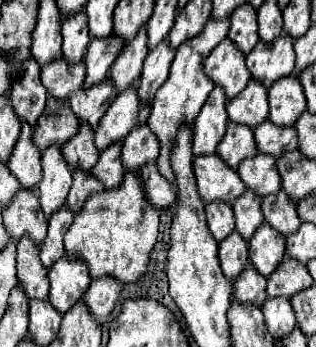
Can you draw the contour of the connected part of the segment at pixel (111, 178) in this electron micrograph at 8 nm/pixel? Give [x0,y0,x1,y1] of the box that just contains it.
[91,145,123,189]

